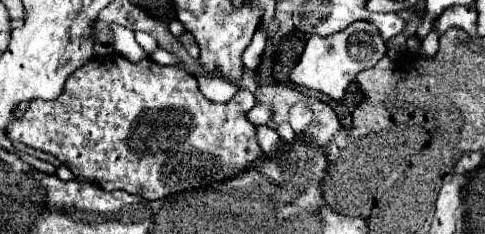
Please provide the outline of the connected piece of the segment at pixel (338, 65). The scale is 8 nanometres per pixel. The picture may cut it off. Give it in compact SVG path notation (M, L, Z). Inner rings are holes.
M353 22L345 30L331 34L331 36L311 36L307 40L307 46L301 54L299 64L293 68L293 84L315 90L315 92L329 92L333 96L345 92L349 84L355 80L355 76L365 70L373 68L387 52L385 42L381 40L377 28L371 22Z

